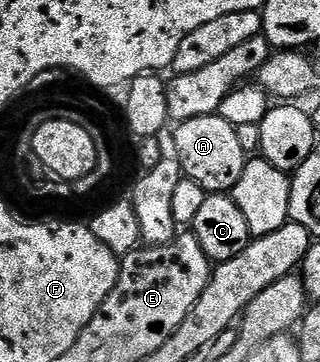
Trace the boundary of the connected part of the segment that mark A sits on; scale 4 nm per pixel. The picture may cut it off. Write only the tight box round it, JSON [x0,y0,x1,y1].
[173,115,248,195]

